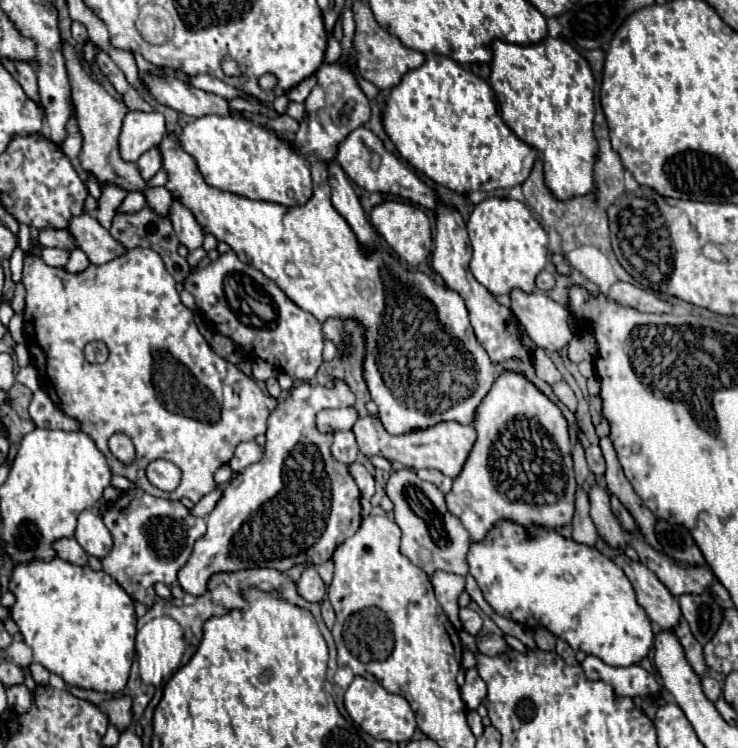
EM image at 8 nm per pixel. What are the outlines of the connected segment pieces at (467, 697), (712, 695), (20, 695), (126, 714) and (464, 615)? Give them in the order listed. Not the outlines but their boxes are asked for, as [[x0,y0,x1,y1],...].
[[461,669,487,709],[701,677,721,701],[7,683,29,713],[105,697,133,731],[459,607,483,635]]

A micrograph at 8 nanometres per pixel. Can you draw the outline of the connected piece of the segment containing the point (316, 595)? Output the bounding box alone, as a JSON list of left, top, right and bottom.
[297,565,327,603]

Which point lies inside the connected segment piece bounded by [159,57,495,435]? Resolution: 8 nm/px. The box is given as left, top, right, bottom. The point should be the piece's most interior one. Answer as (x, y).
(423, 364)

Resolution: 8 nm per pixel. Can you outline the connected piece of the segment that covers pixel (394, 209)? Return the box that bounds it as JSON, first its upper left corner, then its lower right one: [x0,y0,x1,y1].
[371,201,433,267]

